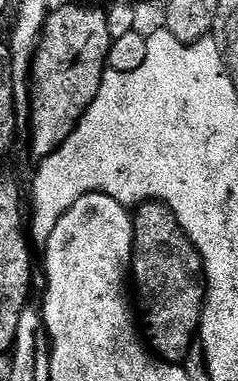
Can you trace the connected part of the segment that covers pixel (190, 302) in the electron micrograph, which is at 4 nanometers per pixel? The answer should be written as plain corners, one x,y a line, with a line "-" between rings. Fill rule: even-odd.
143,202
133,211
132,217
134,255
130,269
133,289
134,286
138,289
136,306
140,311
145,341
163,362
185,363
188,352
199,337
202,305
206,302
202,257
184,228
180,228
176,216
163,202

